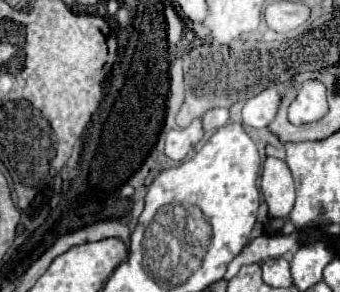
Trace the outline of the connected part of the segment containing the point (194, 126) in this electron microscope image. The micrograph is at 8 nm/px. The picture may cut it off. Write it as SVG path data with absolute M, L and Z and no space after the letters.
M197 118L191 122L191 126L183 128L183 130L171 130L167 134L167 140L165 140L165 154L171 158L171 160L177 160L181 162L195 144L201 142L205 130L203 130L203 124L201 124L203 118Z

